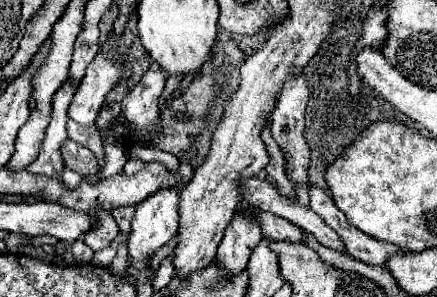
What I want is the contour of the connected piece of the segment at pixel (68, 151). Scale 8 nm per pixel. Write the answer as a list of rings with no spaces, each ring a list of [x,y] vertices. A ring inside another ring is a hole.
[[[74,140],[64,142],[62,156],[64,156],[64,166],[70,170],[76,170],[80,176],[90,176],[90,174],[98,172],[96,156],[88,148],[76,144]]]

